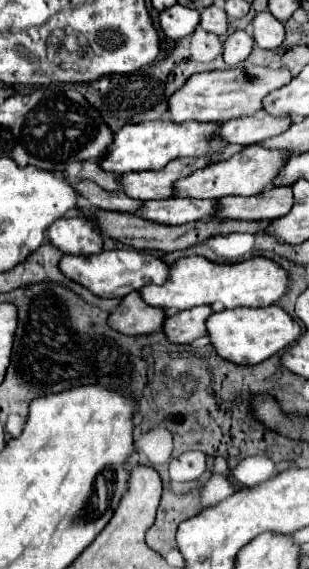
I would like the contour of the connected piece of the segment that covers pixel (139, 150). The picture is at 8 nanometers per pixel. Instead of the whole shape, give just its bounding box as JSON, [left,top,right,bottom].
[101,120,225,174]

